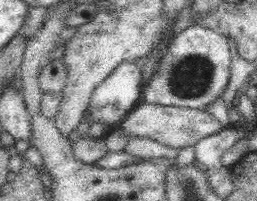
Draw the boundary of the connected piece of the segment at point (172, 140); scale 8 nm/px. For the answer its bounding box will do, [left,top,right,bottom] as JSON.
[115,103,223,148]

